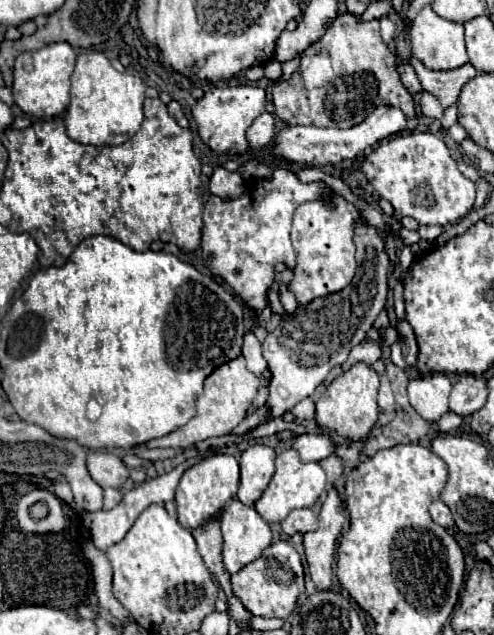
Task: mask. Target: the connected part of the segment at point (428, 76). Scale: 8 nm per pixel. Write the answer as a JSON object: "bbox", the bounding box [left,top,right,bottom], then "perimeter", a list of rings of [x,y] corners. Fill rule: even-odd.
{"bbox":[411,59,477,109],"perimeter":[[[413,59],[411,63],[423,85],[423,91],[437,97],[445,109],[457,103],[461,87],[477,75],[477,71],[471,63],[467,63],[459,69],[453,69],[453,71],[431,71],[425,65],[421,65],[421,61],[417,61],[417,59]]]}

